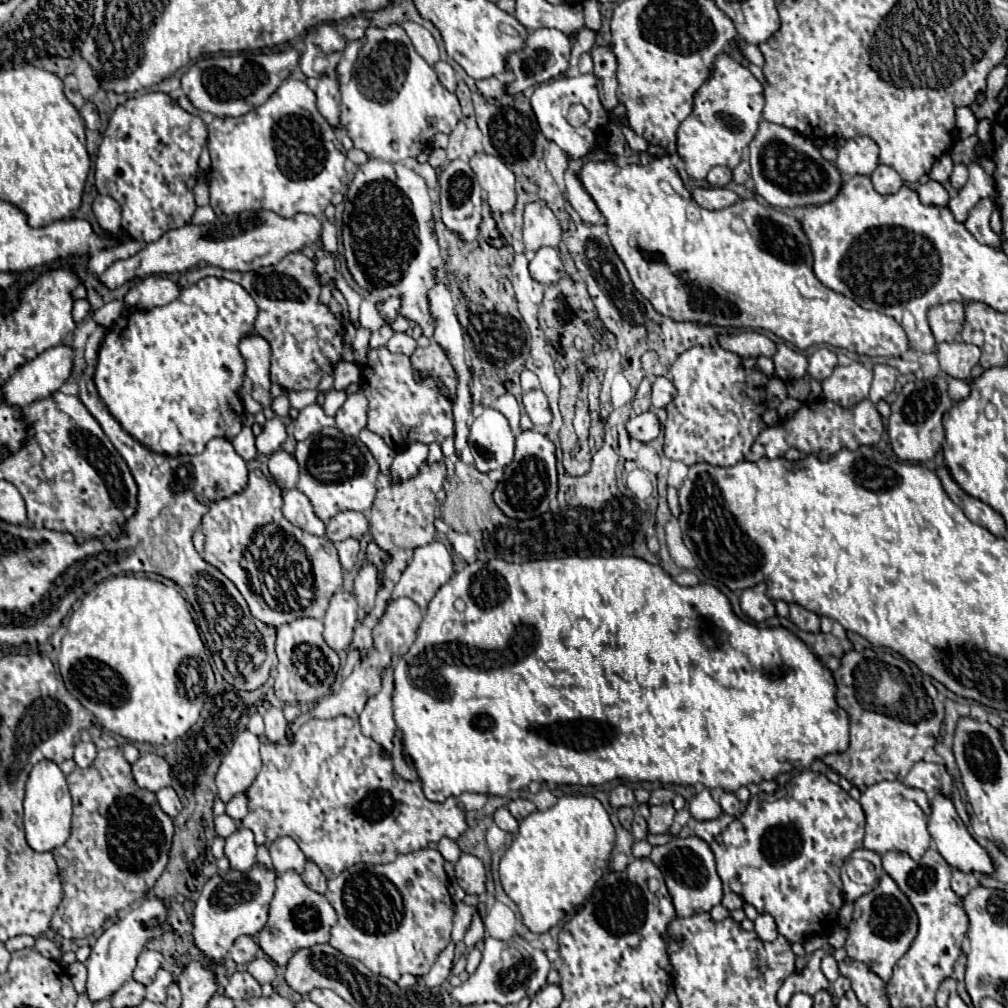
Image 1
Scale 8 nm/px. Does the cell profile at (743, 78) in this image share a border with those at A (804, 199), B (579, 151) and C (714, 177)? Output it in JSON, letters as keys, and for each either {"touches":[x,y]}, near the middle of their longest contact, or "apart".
{"A":{"touches":[752,138]},"B":"apart","C":{"touches":[717,165]}}

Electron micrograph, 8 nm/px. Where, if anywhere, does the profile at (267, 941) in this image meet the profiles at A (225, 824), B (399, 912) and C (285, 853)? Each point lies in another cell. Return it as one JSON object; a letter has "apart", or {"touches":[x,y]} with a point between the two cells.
{"A":"apart","B":{"touches":[336,915]},"C":{"touches":[291,869]}}

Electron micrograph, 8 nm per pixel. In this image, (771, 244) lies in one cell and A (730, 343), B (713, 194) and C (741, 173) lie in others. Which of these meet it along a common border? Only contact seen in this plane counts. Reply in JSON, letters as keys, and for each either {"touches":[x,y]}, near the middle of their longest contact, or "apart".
{"A":{"touches":[748,329]},"B":{"touches":[705,207]},"C":"apart"}

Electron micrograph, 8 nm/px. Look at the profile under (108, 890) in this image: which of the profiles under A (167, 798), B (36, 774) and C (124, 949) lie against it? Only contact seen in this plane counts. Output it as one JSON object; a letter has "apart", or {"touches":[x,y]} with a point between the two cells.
{"A":{"touches":[162,808]},"B":{"touches":[71,813]},"C":{"touches":[132,906]}}

